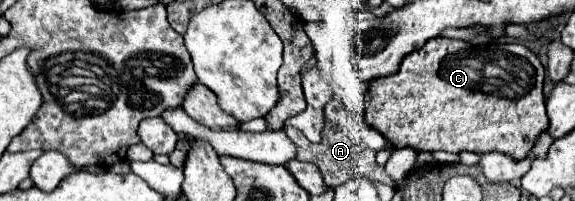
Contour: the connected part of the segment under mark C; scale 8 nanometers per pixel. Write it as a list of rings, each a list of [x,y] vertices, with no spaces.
[[[434,38],[428,40],[418,52],[406,56],[396,74],[370,84],[364,120],[382,132],[384,138],[394,144],[394,148],[410,146],[418,152],[500,152],[518,160],[526,158],[532,152],[538,136],[548,130],[542,82],[544,66],[524,44],[486,42],[472,46],[464,40]]]

